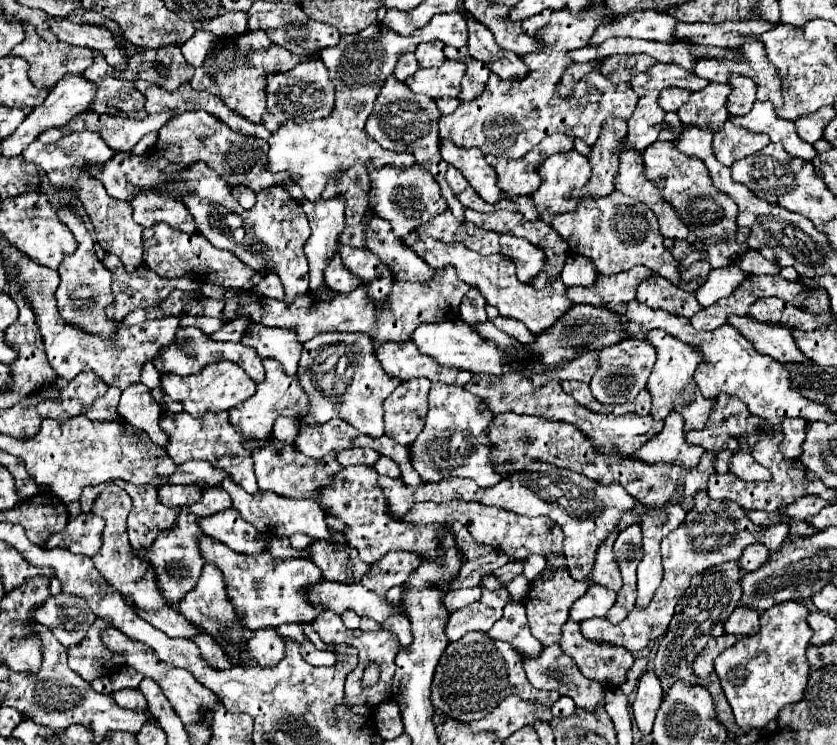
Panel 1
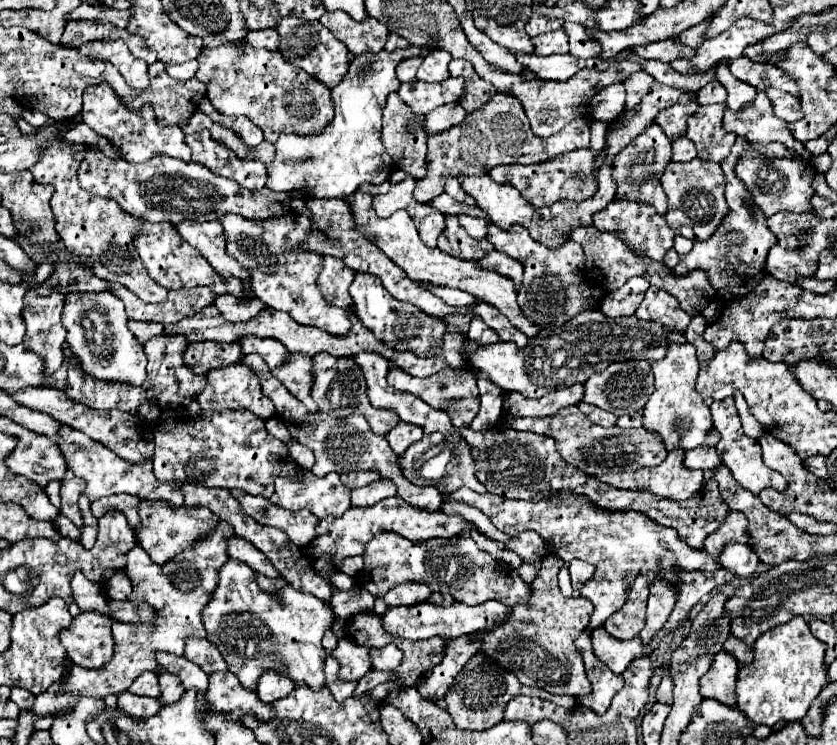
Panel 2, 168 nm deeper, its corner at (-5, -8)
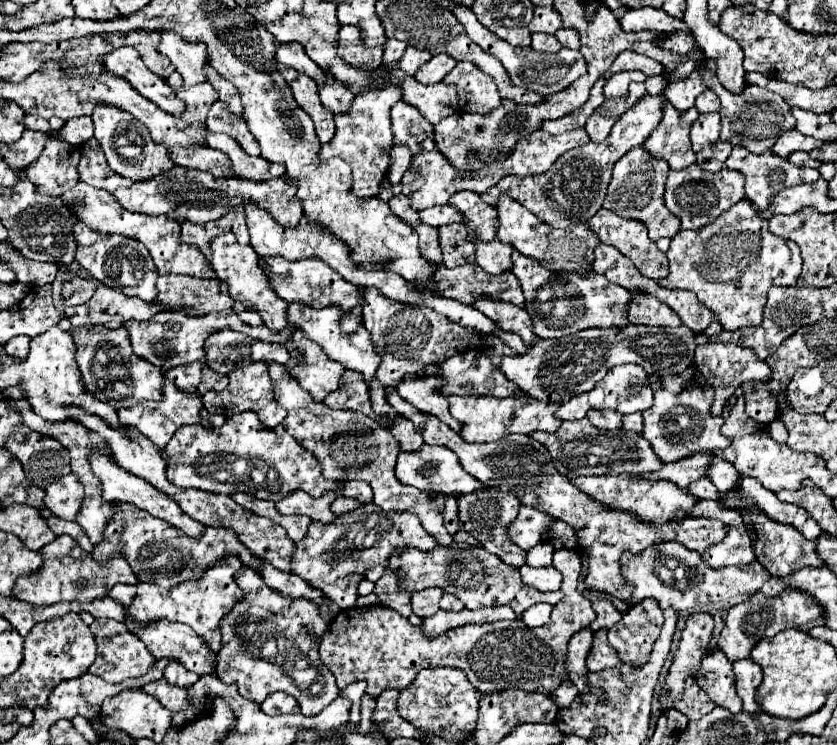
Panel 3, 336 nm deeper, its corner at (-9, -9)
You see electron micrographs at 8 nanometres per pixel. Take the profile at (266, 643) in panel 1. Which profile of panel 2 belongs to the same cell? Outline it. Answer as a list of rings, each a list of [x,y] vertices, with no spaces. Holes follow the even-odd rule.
[[[265,671],[259,679],[259,687],[257,687],[257,695],[263,703],[273,703],[279,701],[281,697],[287,697],[293,691],[293,681],[285,675],[279,675],[275,671]]]

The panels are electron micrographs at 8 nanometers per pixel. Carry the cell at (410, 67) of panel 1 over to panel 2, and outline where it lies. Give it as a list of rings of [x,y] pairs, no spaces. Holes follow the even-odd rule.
[[[409,57],[409,59],[401,61],[401,65],[397,65],[397,79],[403,83],[415,81],[415,73],[417,73],[419,65],[421,65],[421,57]]]

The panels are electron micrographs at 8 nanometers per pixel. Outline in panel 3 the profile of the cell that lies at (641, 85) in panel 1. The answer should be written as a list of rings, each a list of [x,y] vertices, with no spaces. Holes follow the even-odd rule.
[[[645,94],[629,110],[625,110],[625,114],[621,114],[621,118],[611,128],[611,134],[603,142],[599,142],[599,144],[589,142],[585,146],[577,146],[577,148],[569,150],[569,154],[561,156],[545,174],[523,176],[523,178],[503,176],[495,186],[485,190],[481,194],[481,198],[487,204],[495,206],[495,202],[501,194],[509,194],[517,202],[525,204],[543,222],[547,222],[551,226],[557,226],[557,228],[569,228],[569,226],[579,224],[579,222],[589,222],[603,206],[607,186],[609,186],[609,180],[611,180],[613,164],[625,152],[629,152],[633,146],[639,146],[649,138],[649,134],[661,122],[663,108],[667,104],[669,104],[669,100],[665,96]]]

